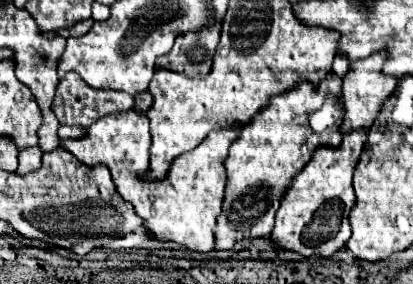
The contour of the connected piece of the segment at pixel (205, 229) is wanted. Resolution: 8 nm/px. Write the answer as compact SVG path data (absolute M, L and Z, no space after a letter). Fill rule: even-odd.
M124 111L106 115L88 127L84 137L66 139L62 147L88 167L110 167L118 193L134 205L136 213L146 221L146 229L156 239L176 241L194 251L210 251L214 249L214 227L224 199L224 161L228 157L228 147L234 143L234 139L238 139L240 131L242 127L238 125L212 131L196 149L178 157L178 169L170 169L168 175L158 181L148 181L144 177L149 170L151 145L148 117L144 113Z

